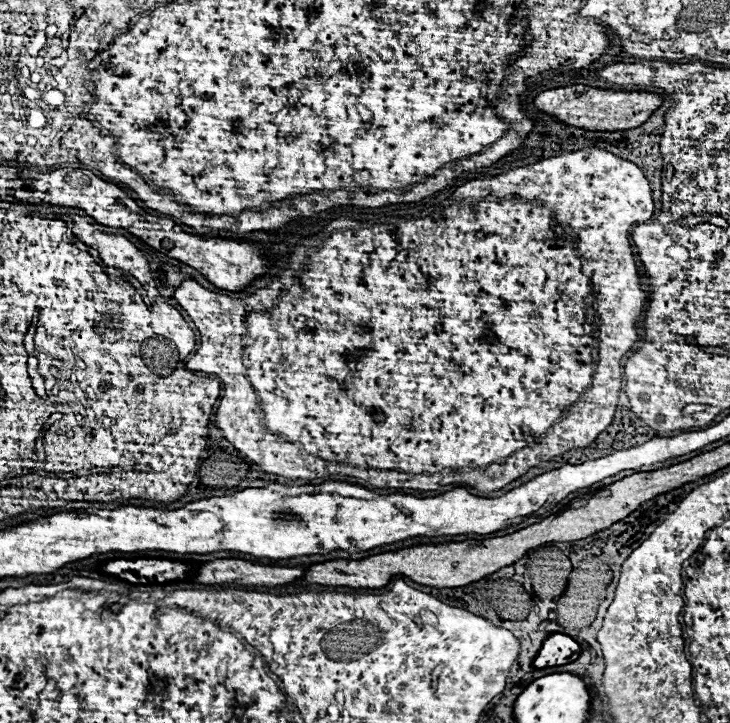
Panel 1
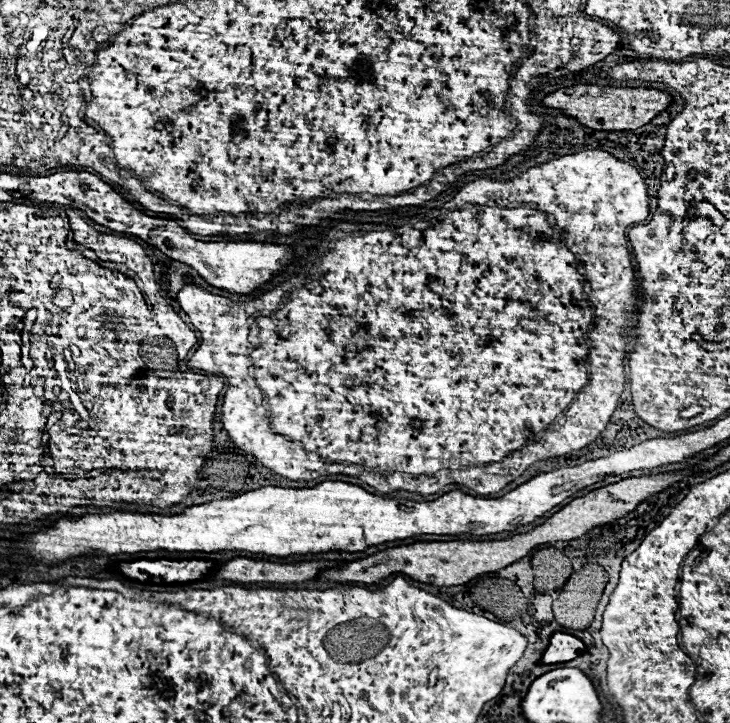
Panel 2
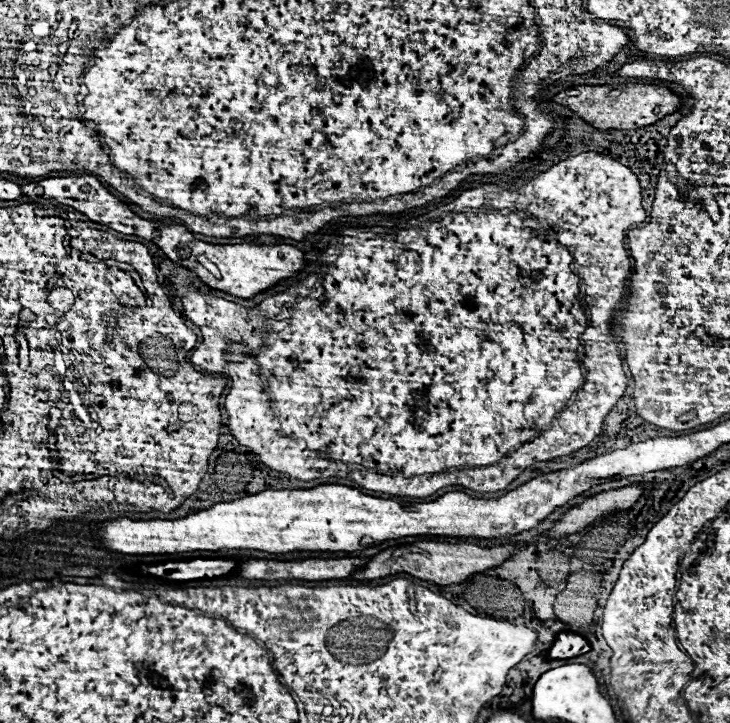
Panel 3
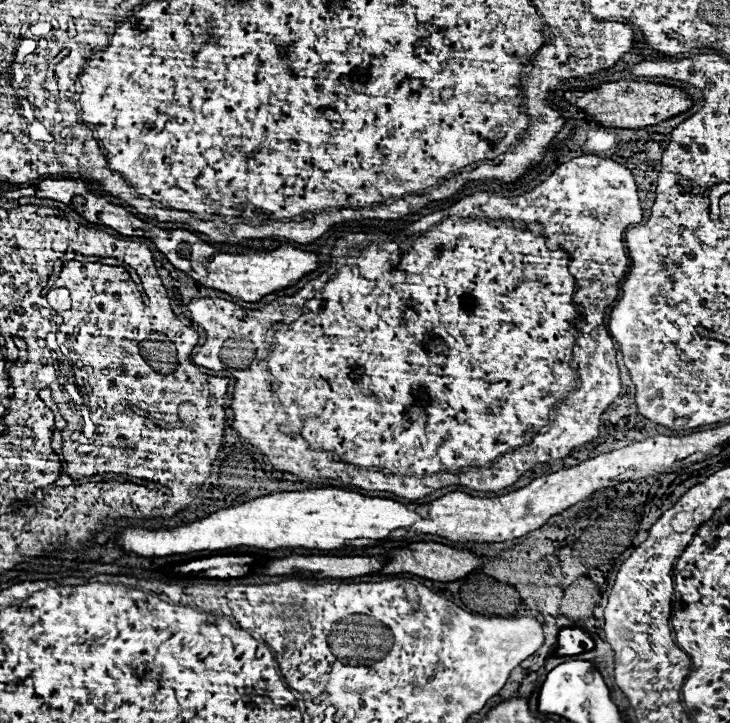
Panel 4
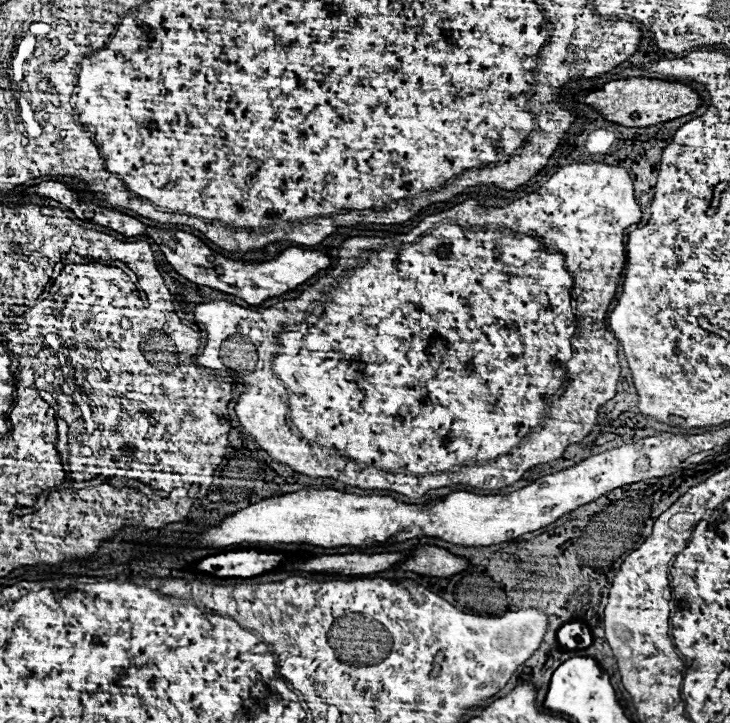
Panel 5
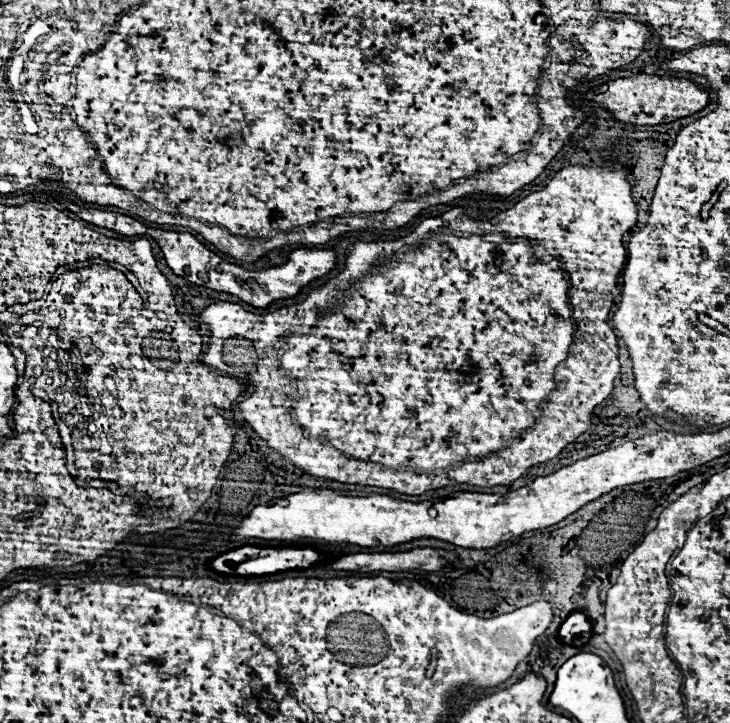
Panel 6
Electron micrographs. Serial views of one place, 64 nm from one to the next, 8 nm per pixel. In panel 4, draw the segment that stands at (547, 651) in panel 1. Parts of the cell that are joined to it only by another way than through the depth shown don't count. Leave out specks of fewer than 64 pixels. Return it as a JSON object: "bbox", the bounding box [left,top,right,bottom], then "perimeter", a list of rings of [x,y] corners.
{"bbox":[556,628,594,656],"perimeter":[[[562,628],[558,634],[558,646],[556,646],[558,656],[574,656],[588,652],[592,648],[594,648],[592,638],[580,628]]]}

